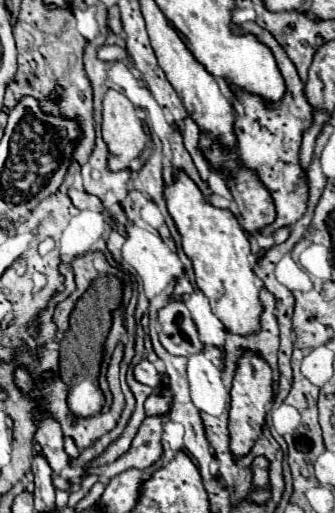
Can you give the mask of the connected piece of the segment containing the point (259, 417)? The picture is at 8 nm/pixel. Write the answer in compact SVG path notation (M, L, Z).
M241 358L237 364L237 374L231 388L231 410L229 410L229 434L231 434L231 452L235 456L243 456L251 450L257 434L261 434L261 426L265 424L265 414L269 410L273 398L273 374L261 358Z

